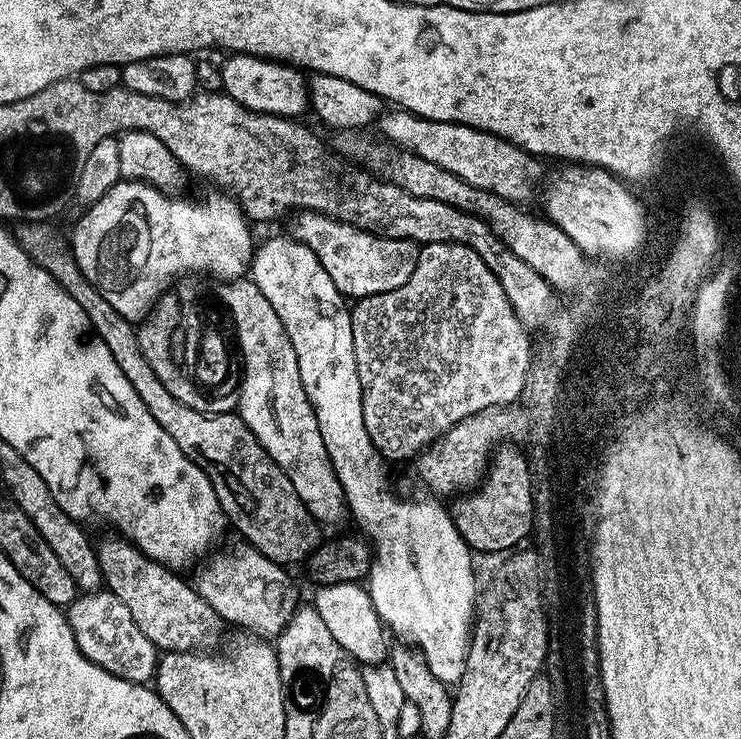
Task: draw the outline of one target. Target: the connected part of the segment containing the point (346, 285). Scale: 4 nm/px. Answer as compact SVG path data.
M299 211L288 222L287 235L314 252L318 262L322 262L322 270L330 274L334 286L338 286L346 298L398 290L398 286L405 284L410 274L414 274L414 266L418 266L421 245L413 240L391 240L375 236L353 224L343 224L333 216L323 216L321 212Z

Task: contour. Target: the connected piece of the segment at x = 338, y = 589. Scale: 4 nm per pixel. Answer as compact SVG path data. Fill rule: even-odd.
M359 583L325 584L315 590L317 591L314 601L315 610L322 618L322 622L326 622L326 630L330 630L334 642L338 642L342 650L346 650L349 656L362 664L383 665L389 655L389 637L386 635L384 621L374 610L374 602L370 598L367 587ZM384 655L386 655L385 660Z

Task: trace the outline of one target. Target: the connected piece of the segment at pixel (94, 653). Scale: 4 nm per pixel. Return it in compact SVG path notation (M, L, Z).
M101 590L77 595L76 601L68 605L66 615L78 650L94 666L102 666L102 670L135 684L148 684L155 677L158 650L138 630L134 618L130 618L130 610L118 602L113 592Z

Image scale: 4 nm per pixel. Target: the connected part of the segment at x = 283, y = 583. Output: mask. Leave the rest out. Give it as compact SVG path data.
M239 542L233 546L229 552L220 552L209 555L207 557L204 569L197 574L194 579L194 587L202 598L206 598L206 602L217 614L220 615L221 621L237 624L240 630L247 633L255 634L261 638L276 638L284 627L288 624L288 620L292 617L292 613L298 607L296 601L296 588L292 585L292 580L287 576L285 565L276 564L270 558L266 558L257 548L252 547L247 542Z

